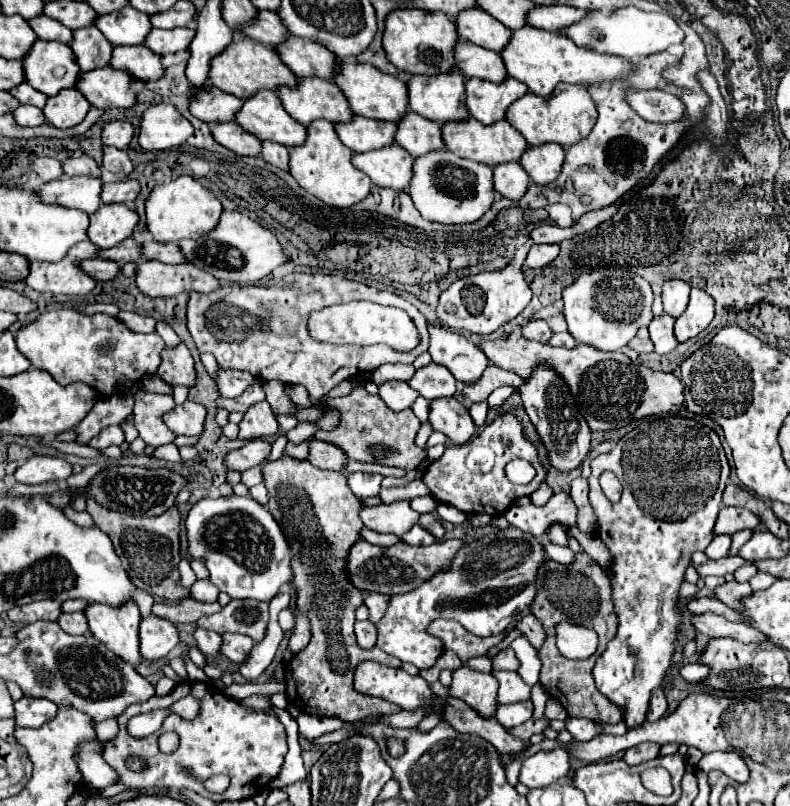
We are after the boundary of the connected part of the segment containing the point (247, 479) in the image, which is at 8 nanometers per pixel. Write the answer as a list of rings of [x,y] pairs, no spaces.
[[[262,465],[244,471],[244,473],[242,473],[242,483],[244,483],[246,487],[252,487],[252,485],[262,483]]]

